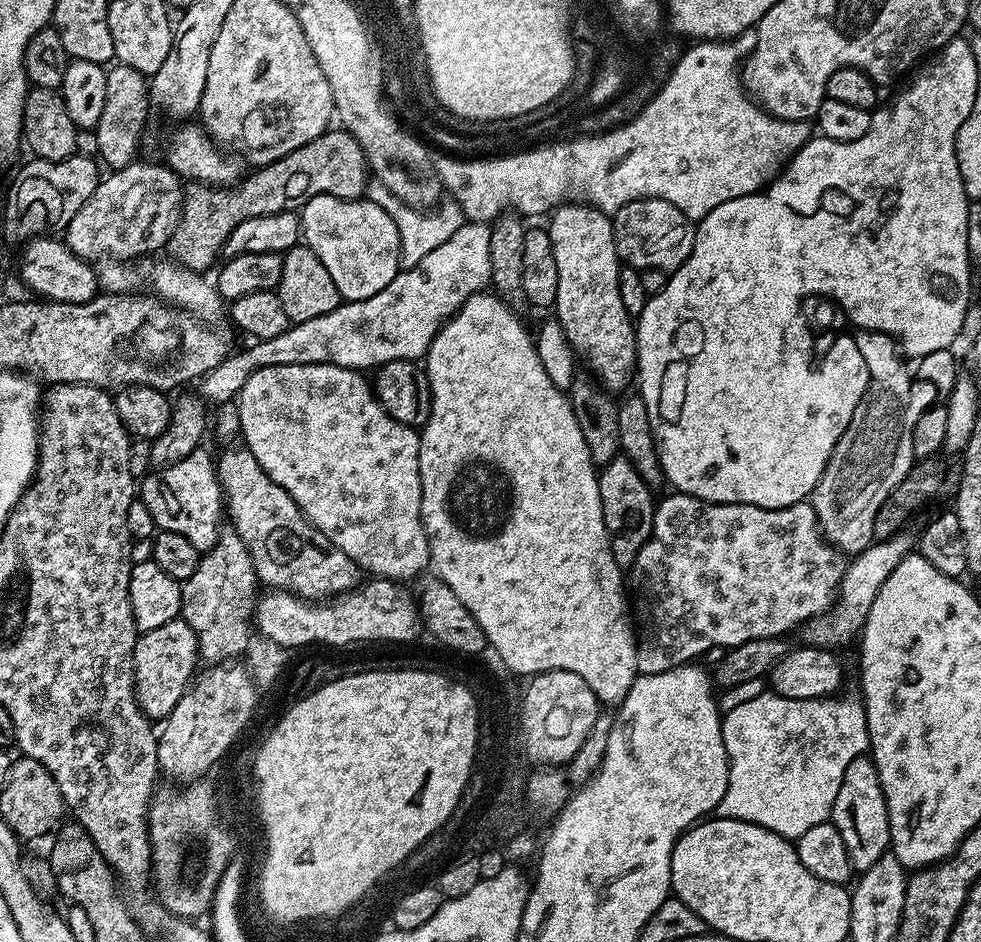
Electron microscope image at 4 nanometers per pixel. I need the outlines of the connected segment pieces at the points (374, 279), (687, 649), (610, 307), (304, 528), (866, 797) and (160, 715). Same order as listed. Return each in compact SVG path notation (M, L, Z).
M315 196L299 209L303 243L330 270L334 286L345 301L370 298L394 275L394 229L392 220L373 200L343 200L333 196Z
M673 491L671 495L656 504L656 513L652 516L652 533L638 550L630 569L630 600L634 605L634 620L638 625L636 670L639 675L662 674L671 668L695 661L700 658L696 656L710 651L711 648L727 650L737 648L742 642L750 642L754 638L784 636L791 628L799 629L831 609L840 587L840 579L844 576L846 556L837 545L826 539L820 527L820 519L814 514L811 503L801 502L785 508L759 508L749 504L711 504L687 496L684 492Z
M565 202L547 217L548 237L554 250L554 262L558 262L558 294L554 305L555 319L560 321L566 338L572 344L581 361L588 360L591 375L609 393L623 393L628 383L633 383L636 366L636 326L626 306L622 306L622 294L618 294L618 278L622 261L612 240L612 220L609 213L600 212L583 202Z
M237 446L226 449L216 460L216 475L220 477L220 486L226 497L227 513L229 510L232 514L231 527L236 529L242 542L246 542L246 550L250 550L256 578L261 585L268 584L264 586L289 592L303 600L323 602L333 596L343 596L361 583L362 569L304 517L294 498L290 498L290 494L286 494L286 490L282 490L282 486L278 486L278 482L274 482L274 478L270 478L262 466L258 466L258 458L254 458L248 448Z
M867 755L854 758L850 766L846 766L846 774L842 774L842 786L838 786L838 798L834 798L834 806L830 823L842 834L842 842L846 842L846 854L850 854L850 862L857 873L864 873L889 851L890 818L886 798L882 794L882 782L878 778L876 764Z
M182 618L166 622L166 626L158 626L158 630L145 632L137 639L132 655L132 678L136 700L149 720L163 722L174 706L178 706L194 679L199 654L194 630Z

